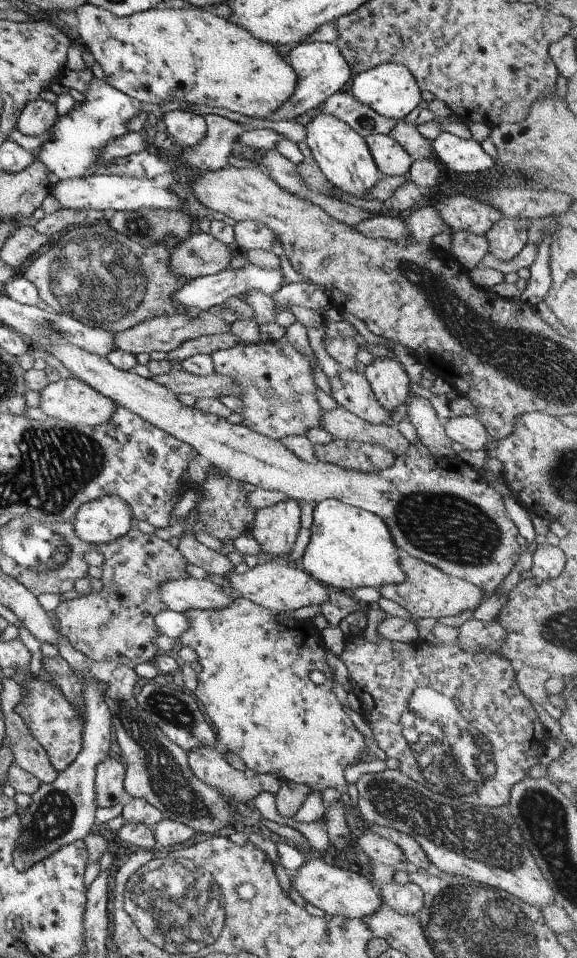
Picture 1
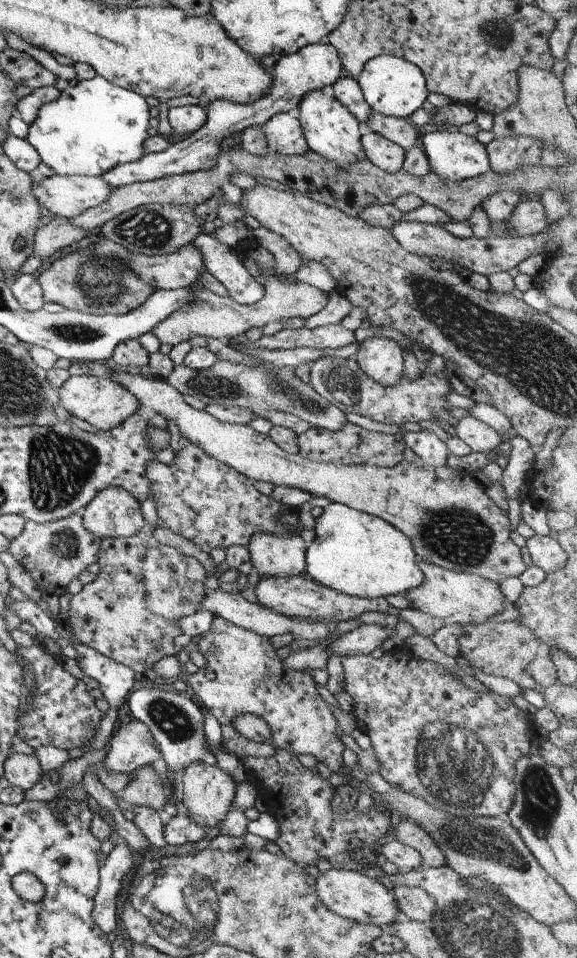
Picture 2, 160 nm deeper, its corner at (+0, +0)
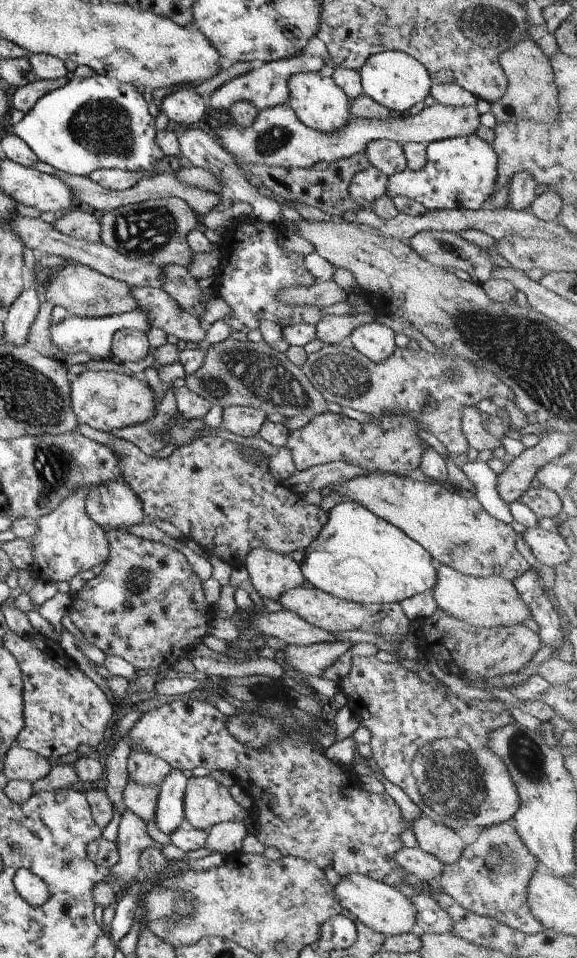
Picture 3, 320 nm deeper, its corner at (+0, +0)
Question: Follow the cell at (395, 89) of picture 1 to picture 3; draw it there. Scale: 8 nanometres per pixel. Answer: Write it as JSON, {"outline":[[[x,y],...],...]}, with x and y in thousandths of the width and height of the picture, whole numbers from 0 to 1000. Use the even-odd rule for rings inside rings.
{"outline":[[[659,53],[633,63],[620,73],[627,95],[678,119],[705,119],[709,113],[740,100],[747,86],[737,70],[695,53]]]}

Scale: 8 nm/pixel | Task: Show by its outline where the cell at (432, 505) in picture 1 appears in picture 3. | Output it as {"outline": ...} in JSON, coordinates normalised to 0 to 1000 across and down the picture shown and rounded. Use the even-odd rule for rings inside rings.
{"outline":[[[643,493],[581,507],[577,514],[619,524],[723,566],[754,589],[773,590],[813,602],[860,600],[886,608],[917,593],[893,573],[899,557],[884,548],[847,539],[823,519],[801,520],[775,514],[771,506],[678,494]]]}

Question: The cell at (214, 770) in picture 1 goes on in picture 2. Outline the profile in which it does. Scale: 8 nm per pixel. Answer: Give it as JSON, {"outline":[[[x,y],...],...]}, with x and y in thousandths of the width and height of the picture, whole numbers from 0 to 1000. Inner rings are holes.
{"outline":[[[357,795],[321,801],[310,818],[310,837],[322,852],[345,862],[374,863],[399,847],[409,818],[376,799]]]}

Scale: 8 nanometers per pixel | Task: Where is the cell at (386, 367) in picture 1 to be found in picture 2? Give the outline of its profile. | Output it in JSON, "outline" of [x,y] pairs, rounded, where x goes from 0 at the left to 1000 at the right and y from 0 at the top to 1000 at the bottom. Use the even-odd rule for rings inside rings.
{"outline":[[[652,350],[619,358],[612,374],[636,392],[678,403],[697,391],[697,366],[681,354]]]}

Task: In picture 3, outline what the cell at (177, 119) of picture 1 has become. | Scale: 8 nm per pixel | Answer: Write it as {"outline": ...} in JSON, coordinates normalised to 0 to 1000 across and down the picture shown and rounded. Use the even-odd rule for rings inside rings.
{"outline":[[[319,89],[310,94],[286,99],[276,113],[302,132],[328,132],[355,121],[357,105],[354,101],[338,97],[334,91],[324,92]]]}

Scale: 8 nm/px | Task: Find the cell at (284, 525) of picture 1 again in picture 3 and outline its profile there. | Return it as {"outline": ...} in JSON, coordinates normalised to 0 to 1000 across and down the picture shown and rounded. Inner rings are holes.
{"outline":[[[437,573],[421,591],[442,617],[459,625],[480,627],[496,617],[530,610],[516,589],[501,579]]]}

